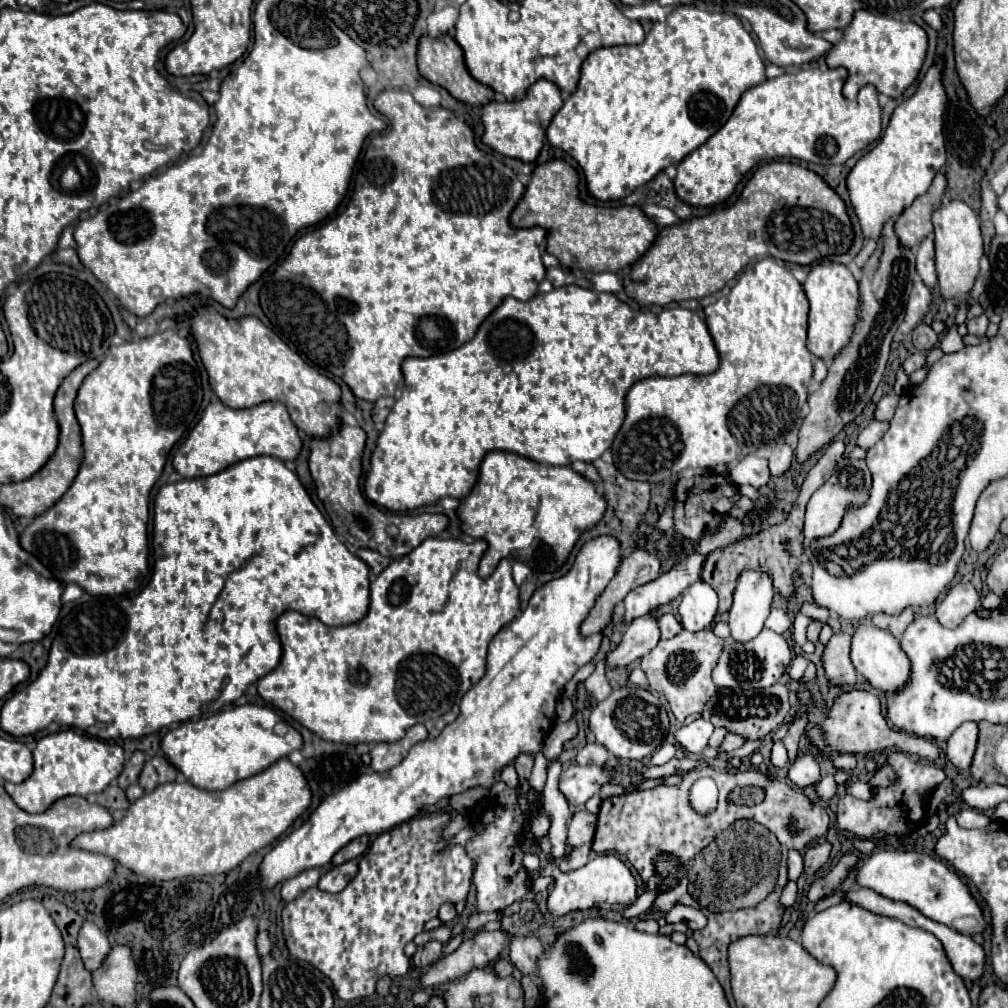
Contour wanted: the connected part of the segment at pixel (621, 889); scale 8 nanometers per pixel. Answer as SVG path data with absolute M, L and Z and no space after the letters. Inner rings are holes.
M598 854L586 866L566 872L566 874L560 872L556 876L556 882L548 896L548 908L552 914L558 914L558 916L568 914L572 910L586 910L586 908L621 912L636 898L638 898L638 886L636 886L636 880L634 880L630 868L614 854Z

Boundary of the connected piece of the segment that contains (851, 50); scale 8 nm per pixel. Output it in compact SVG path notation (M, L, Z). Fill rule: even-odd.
M856 10L852 22L842 30L844 36L826 54L828 68L844 66L848 80L844 84L844 98L854 100L864 84L876 86L878 92L900 98L902 92L916 80L926 58L926 32L914 22L898 22L888 16L876 16L866 10Z

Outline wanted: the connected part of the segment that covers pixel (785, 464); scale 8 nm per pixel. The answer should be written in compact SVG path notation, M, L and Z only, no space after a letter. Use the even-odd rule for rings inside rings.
M788 444L776 446L776 448L772 450L770 458L768 458L772 476L780 476L780 474L784 474L784 472L790 468L792 456L794 456L794 448L792 448L792 446L788 446Z

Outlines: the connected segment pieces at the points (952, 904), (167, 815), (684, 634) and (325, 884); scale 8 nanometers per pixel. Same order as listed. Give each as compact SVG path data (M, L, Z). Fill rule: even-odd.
M878 850L856 872L856 882L894 902L906 902L926 918L946 924L960 934L972 936L984 932L984 916L968 886L940 859L914 850Z
M282 758L250 778L234 782L222 792L201 790L190 782L160 784L150 794L144 794L142 798L132 802L122 820L114 822L110 828L80 834L70 842L70 846L106 854L108 858L116 860L118 866L124 866L134 874L154 880L174 880L184 876L216 876L236 868L246 856L274 842L304 813L310 804L310 798L312 794L306 786L300 768L294 766L288 758Z
M682 628L678 636L660 640L652 652L642 656L640 668L644 670L650 688L666 696L678 722L684 722L684 718L690 714L702 712L704 704L712 698L712 692L716 692L716 686L712 684L712 670L720 656L720 648L722 640L712 630L688 632Z
M358 860L344 862L342 866L330 868L318 882L318 888L324 892L342 892L346 884L356 876L358 872Z

